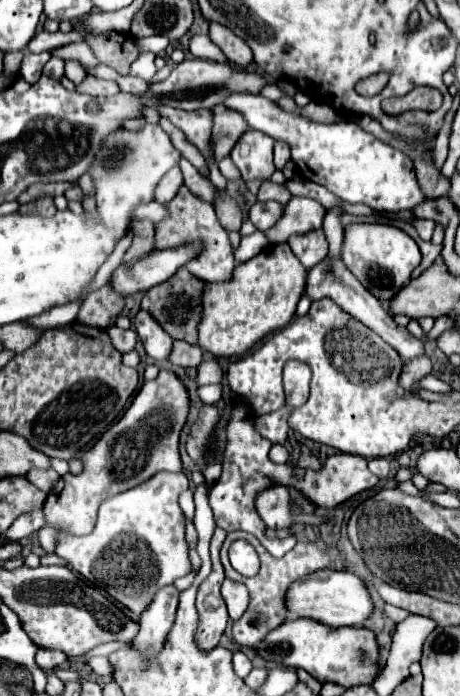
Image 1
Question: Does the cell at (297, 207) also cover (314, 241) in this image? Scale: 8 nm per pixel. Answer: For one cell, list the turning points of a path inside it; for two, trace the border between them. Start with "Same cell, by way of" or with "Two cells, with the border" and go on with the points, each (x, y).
Two cells, with the border (288, 243), (289, 239), (292, 236), (304, 235), (308, 234), (308, 232), (311, 232), (312, 230), (322, 229)

